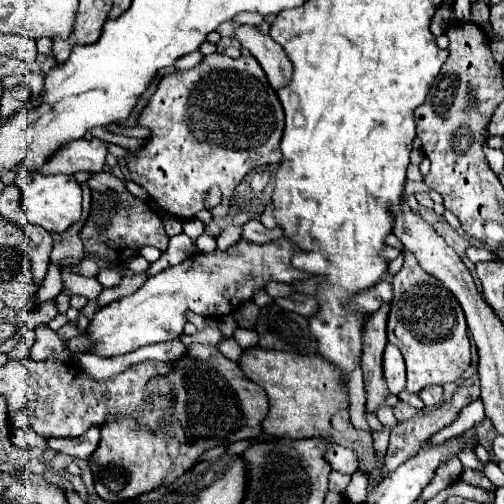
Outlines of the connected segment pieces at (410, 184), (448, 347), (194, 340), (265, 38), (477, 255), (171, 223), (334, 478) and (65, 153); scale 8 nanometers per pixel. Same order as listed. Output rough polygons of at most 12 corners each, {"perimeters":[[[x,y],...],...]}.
{"perimeters":[[[406,181],[403,202],[410,194],[429,192],[425,182]],[[408,250],[392,280],[388,342],[406,390],[460,382],[460,302]],[[208,318],[208,326],[192,336],[180,336],[186,347],[190,344],[218,346],[222,334],[216,318]],[[238,26],[236,40],[280,90],[292,80],[286,52],[256,26]],[[474,248],[466,250],[470,262],[484,262],[498,258],[492,250]],[[164,216],[164,230],[168,236],[182,232],[182,220]],[[330,472],[330,490],[342,492],[348,486],[348,474]],[[76,140],[60,148],[42,174],[102,172],[108,146]]]}

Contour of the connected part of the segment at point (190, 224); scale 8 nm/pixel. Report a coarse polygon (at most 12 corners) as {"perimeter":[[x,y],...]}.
{"perimeter":[[198,218],[184,220],[184,232],[192,240],[204,234],[204,226]]}

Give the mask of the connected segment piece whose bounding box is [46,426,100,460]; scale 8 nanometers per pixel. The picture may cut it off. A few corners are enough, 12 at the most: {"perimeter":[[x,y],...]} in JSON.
{"perimeter":[[96,426],[78,440],[46,440],[48,448],[88,460],[100,442]]}

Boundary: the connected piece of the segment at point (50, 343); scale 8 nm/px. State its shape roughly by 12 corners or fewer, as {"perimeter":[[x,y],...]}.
{"perimeter":[[48,326],[36,328],[34,360],[56,358],[66,340]]}

